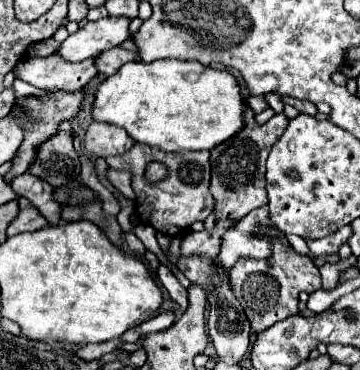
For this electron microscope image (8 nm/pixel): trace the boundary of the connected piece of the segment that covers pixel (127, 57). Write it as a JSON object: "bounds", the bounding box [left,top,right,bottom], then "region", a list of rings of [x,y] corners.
{"bounds":[96,47,142,77],"region":[[[114,47],[114,49],[100,53],[100,57],[96,57],[96,69],[98,73],[104,73],[106,77],[110,77],[128,61],[142,61],[142,59],[138,57],[138,53],[126,51],[122,47]]]}

